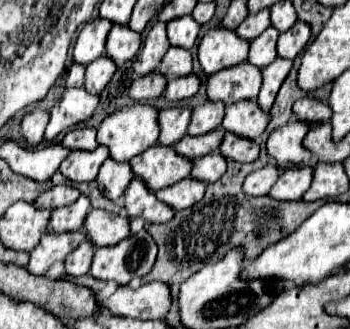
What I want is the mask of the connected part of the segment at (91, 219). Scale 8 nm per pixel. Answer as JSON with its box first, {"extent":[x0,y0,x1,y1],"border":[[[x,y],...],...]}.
{"extent":[83,209,129,247],"border":[[[91,209],[85,217],[83,231],[93,247],[111,247],[129,237],[129,219],[103,209]]]}

